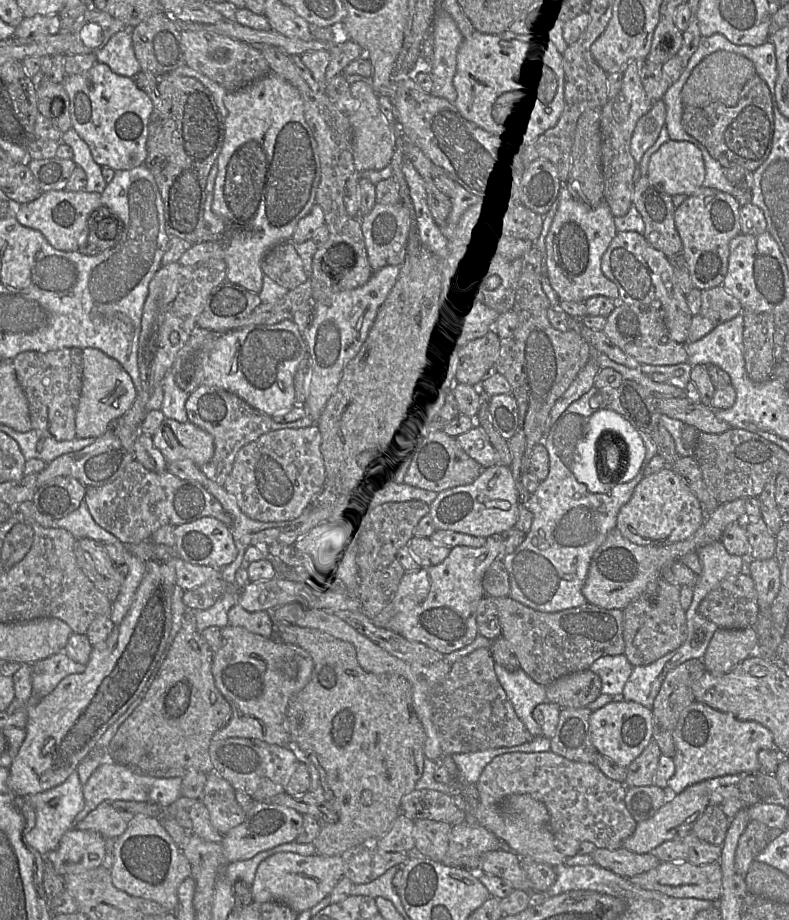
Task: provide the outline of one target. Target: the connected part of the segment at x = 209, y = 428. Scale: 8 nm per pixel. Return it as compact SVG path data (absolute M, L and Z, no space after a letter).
M201 384L189 394L185 403L188 421L205 430L214 440L214 455L200 469L206 477L224 486L238 451L272 430L273 417L253 408L239 396L215 386Z

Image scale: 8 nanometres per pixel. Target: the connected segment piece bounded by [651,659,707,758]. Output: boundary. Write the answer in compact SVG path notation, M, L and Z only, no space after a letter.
M689 659L670 670L654 699L651 707L653 715L653 739L657 742L661 754L674 758L675 744L673 731L676 727L681 712L695 701L692 687L693 684L707 671L702 659Z

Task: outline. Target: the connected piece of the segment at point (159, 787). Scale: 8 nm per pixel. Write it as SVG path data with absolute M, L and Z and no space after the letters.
M104 761L90 776L83 786L84 807L75 817L75 825L83 820L88 813L103 802L136 801L158 804L166 808L181 796L181 777L157 778L142 774L118 763Z

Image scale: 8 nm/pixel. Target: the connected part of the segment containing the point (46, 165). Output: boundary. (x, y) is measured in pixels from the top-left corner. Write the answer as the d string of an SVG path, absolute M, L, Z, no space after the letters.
M56 157L31 160L27 166L42 192L64 190L69 177L77 167L71 159Z

